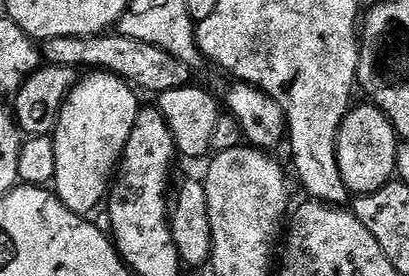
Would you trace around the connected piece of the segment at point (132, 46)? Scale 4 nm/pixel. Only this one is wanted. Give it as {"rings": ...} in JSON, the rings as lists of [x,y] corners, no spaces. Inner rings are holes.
{"rings":[[[107,31],[97,37],[60,35],[60,39],[41,42],[40,53],[47,65],[68,67],[75,71],[114,73],[131,86],[139,90],[147,89],[148,92],[154,93],[153,95],[160,95],[169,89],[179,89],[192,81],[192,69],[187,62],[179,61],[177,57],[160,47],[152,47],[148,43],[122,37],[117,31]]]}

